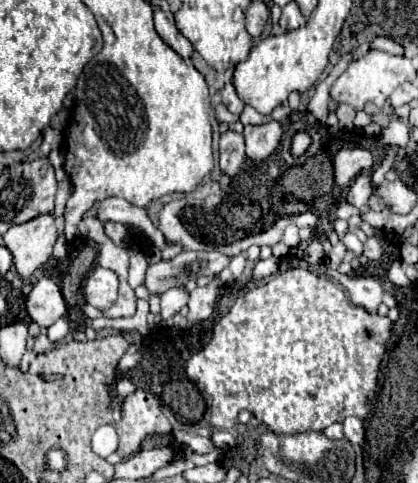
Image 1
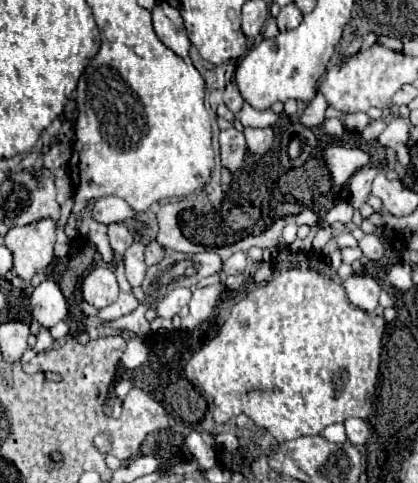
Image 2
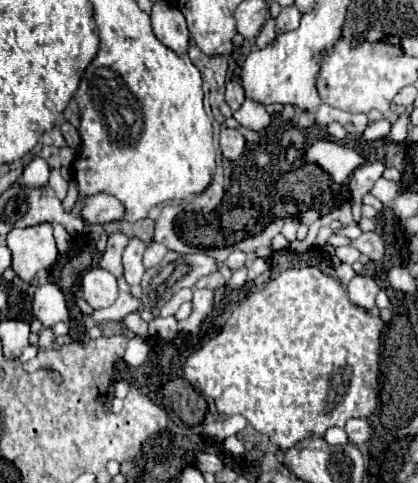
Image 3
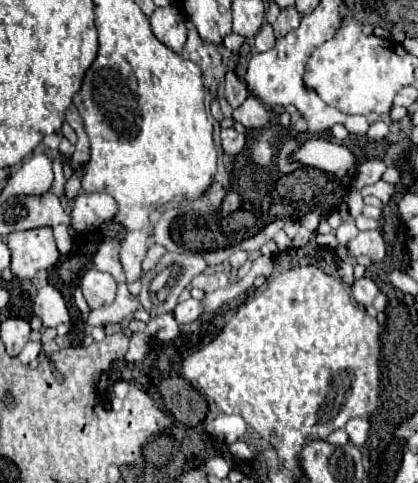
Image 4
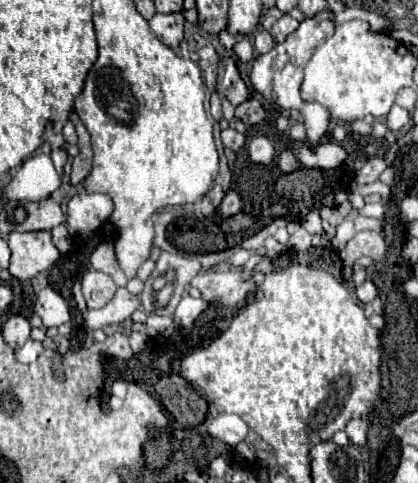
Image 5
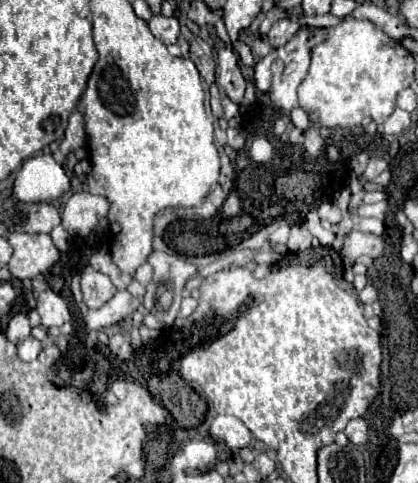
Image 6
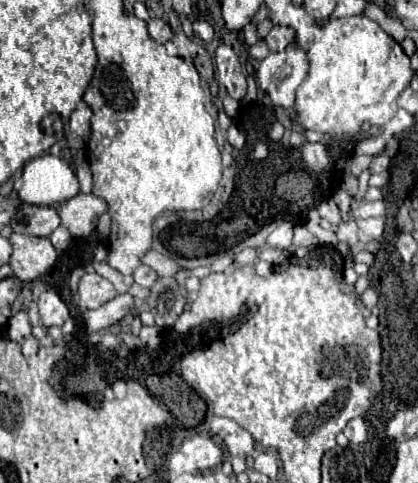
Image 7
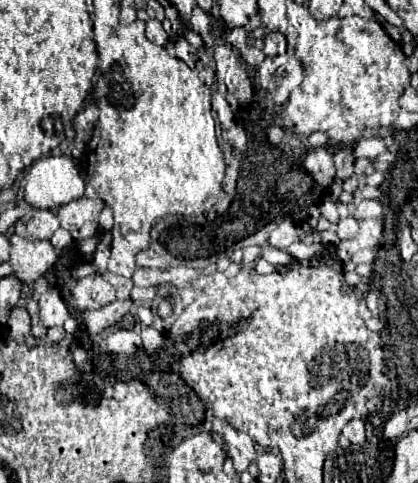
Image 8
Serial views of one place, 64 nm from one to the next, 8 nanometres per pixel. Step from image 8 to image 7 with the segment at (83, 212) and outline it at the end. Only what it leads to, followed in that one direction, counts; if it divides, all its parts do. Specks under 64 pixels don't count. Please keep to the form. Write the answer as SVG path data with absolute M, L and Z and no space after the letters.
M80 192L62 204L60 220L62 220L62 226L68 228L68 232L74 238L86 238L90 232L94 232L98 218L106 210L108 210L108 204L104 198Z

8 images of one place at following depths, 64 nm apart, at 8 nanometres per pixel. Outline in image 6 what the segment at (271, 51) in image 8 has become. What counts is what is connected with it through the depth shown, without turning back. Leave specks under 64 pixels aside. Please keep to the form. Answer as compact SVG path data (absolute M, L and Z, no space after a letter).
M288 18L274 22L272 30L268 32L268 38L270 38L272 48L284 46L284 44L286 44L286 42L288 42L296 32L298 32L298 28L300 28L300 24L294 22L294 20L288 20Z

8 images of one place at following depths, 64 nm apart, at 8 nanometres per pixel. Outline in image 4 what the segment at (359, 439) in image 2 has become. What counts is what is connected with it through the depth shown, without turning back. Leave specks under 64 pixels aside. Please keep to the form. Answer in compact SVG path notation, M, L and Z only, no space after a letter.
M352 418L346 424L346 432L350 436L350 442L356 446L362 446L368 440L368 432L370 432L370 422L366 418Z

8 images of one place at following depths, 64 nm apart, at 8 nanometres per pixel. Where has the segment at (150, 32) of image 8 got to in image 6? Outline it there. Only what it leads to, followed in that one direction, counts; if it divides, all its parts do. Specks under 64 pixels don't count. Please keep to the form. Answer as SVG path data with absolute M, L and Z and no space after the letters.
M152 16L152 20L148 24L150 24L150 32L158 40L162 40L166 46L174 44L178 40L178 36L180 36L180 22L178 22L176 16L170 16L170 18L166 18L166 16Z

